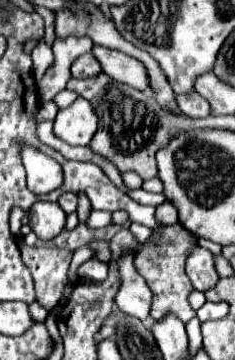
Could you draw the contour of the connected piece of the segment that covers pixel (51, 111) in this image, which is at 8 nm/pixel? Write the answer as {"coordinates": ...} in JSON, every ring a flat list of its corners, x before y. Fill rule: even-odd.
{"coordinates":[[49,101,49,103,43,103,39,113,37,113,37,121,41,123,43,119,53,119,57,115,57,103,55,101]]}

